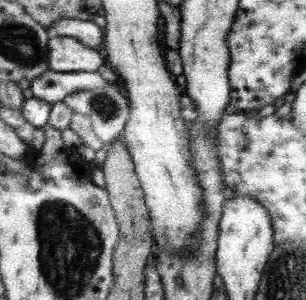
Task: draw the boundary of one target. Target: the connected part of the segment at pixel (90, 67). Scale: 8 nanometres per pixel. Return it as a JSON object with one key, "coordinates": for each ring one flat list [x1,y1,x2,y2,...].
{"coordinates":[[55,31,48,35,49,69,61,73,97,72,105,64,103,52,83,45,74,37,59,36]]}

